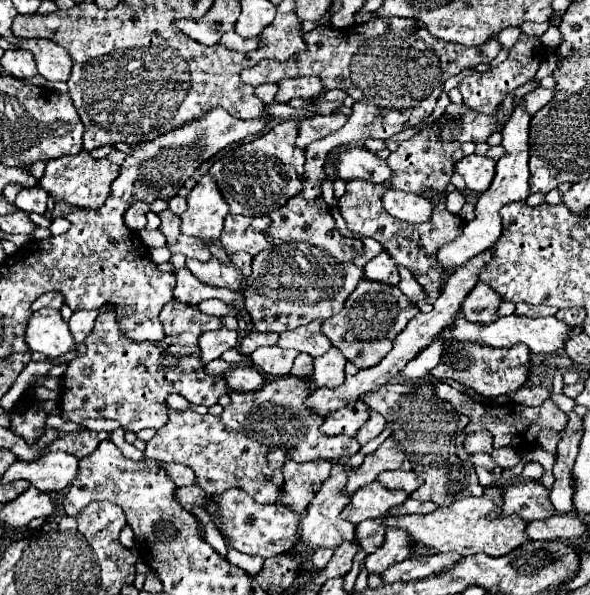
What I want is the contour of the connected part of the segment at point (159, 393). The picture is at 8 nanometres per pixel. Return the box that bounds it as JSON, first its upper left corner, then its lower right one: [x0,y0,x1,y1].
[60,301,230,431]

